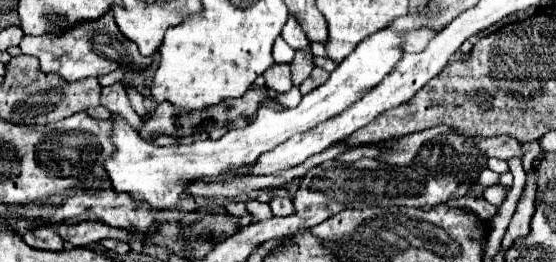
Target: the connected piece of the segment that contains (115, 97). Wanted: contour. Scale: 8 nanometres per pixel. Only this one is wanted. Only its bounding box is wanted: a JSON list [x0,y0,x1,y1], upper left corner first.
[103,82,143,122]

